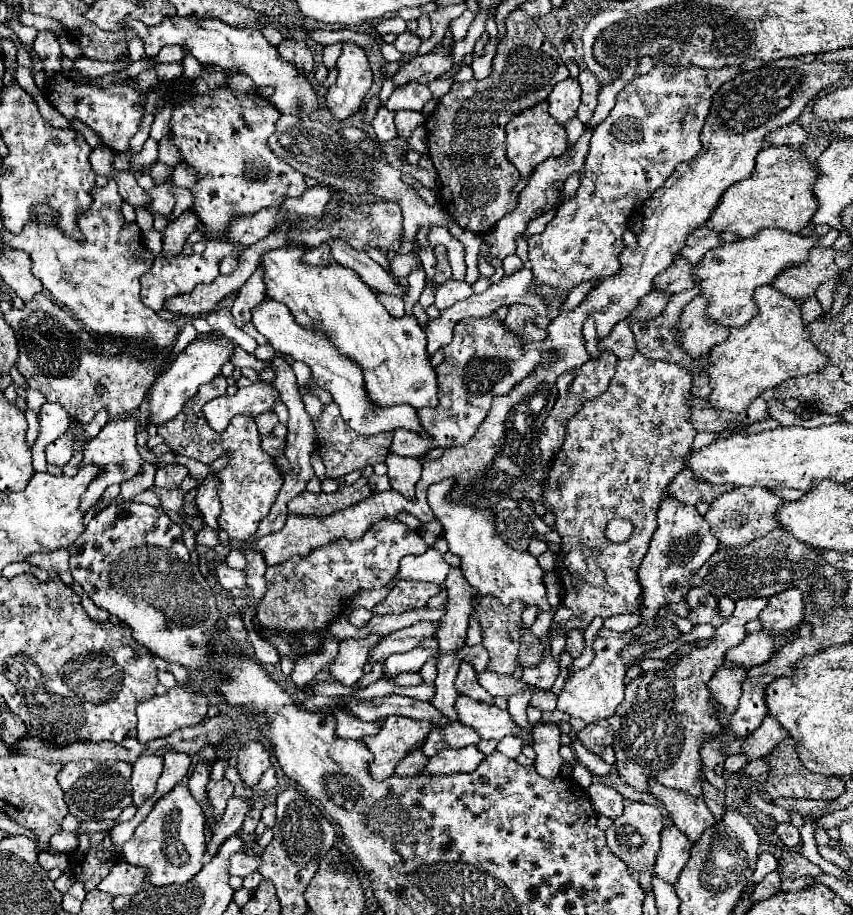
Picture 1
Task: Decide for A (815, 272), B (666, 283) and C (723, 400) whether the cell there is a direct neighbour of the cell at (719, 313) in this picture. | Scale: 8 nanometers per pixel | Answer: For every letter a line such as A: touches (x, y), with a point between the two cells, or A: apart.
A: touches (794, 265)
B: touches (693, 274)
C: touches (755, 303)

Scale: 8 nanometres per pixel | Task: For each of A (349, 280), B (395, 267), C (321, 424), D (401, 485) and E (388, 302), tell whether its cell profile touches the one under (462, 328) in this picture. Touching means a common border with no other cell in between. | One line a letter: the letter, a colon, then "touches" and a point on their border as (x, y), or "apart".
A: touches (438, 393)
B: apart
C: touches (392, 441)
D: touches (404, 455)
E: apart

